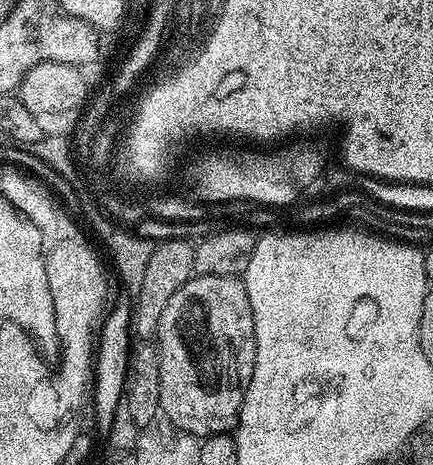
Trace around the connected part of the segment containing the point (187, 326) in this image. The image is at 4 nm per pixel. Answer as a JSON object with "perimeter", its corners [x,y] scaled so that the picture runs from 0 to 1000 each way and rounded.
{"perimeter":[[[453,589],[436,606],[420,611],[402,637],[374,662],[374,680],[365,688],[360,708],[360,753],[370,759],[370,880],[376,897],[427,935],[453,935],[462,946],[483,942],[487,933],[522,933],[543,927],[554,908],[554,880],[568,834],[577,826],[577,809],[587,809],[587,774],[591,772],[591,725],[587,723],[587,680],[577,662],[577,637],[568,637],[568,619],[557,600],[538,594],[485,594],[483,589]]]}

